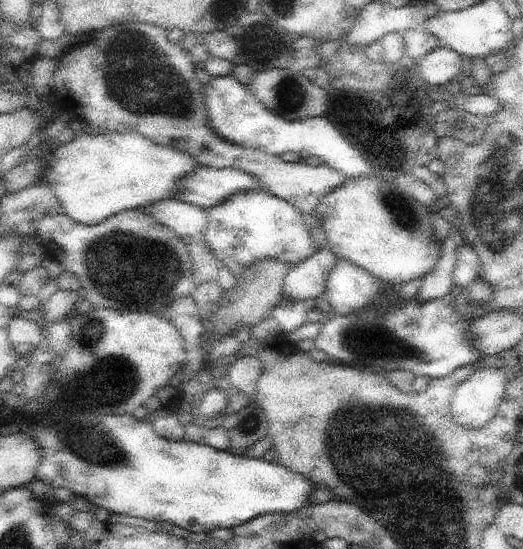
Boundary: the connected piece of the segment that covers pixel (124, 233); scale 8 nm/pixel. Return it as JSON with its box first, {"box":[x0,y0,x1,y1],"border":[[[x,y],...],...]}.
{"box":[36,209,199,314],"border":[[[140,209],[123,211],[97,225],[77,223],[63,212],[43,216],[37,222],[36,233],[43,249],[51,248],[61,266],[79,280],[82,296],[94,309],[163,314],[176,300],[193,296],[199,288],[197,280],[193,280],[193,262],[185,242],[171,228],[159,224],[153,216],[147,216]]]}

